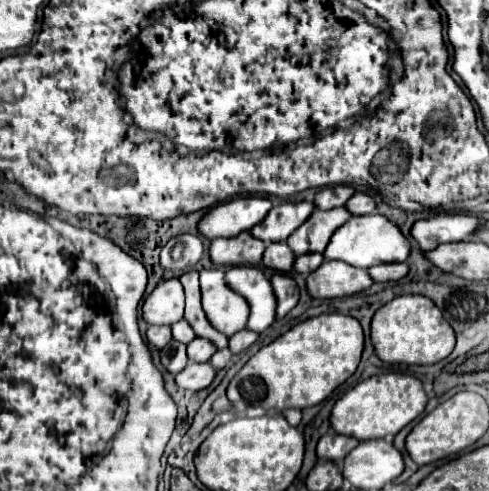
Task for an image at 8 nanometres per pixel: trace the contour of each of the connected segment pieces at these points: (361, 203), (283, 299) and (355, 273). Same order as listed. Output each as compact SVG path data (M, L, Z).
M364 192L354 194L354 198L350 198L350 202L346 202L346 208L354 214L354 216L362 216L362 214L370 214L376 212L376 202L374 198L370 198Z
M272 272L270 280L274 282L274 292L276 292L276 298L278 298L278 318L284 318L300 300L300 288L298 284L286 276L284 272Z
M326 260L318 270L306 276L310 296L314 298L342 298L368 290L374 280L366 270L346 266L346 262Z

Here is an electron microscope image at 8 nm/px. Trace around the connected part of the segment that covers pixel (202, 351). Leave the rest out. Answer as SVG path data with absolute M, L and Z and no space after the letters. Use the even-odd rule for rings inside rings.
M194 338L188 344L188 358L192 362L208 362L214 352L216 352L216 346L206 338Z

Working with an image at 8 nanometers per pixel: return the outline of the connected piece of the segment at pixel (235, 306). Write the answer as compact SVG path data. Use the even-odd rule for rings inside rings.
M222 268L200 270L200 288L202 308L206 310L206 316L214 328L226 336L246 328L250 306L242 294L230 290Z

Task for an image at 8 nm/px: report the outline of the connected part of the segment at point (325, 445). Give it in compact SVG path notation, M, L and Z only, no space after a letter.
M326 432L326 434L318 440L316 452L318 452L318 458L320 458L320 460L342 460L342 458L346 458L346 454L348 454L356 444L358 444L356 438L342 436L342 434L336 434L336 432Z

